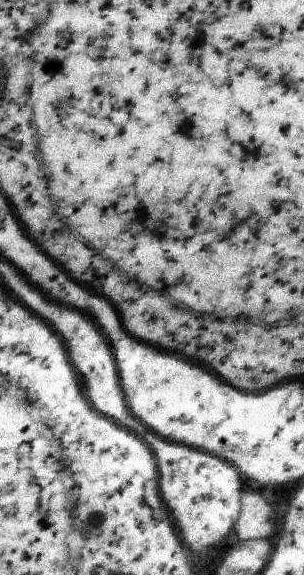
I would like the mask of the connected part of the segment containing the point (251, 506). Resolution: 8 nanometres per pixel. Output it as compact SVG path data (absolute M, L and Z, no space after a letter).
M243 493L241 495L241 517L235 525L239 539L267 539L275 531L275 511L271 505L257 493Z

